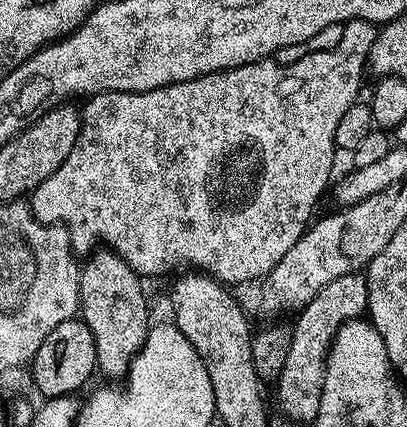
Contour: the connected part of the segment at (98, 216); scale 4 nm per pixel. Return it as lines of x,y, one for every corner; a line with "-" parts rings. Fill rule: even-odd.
350,18
348,22
344,23
345,31
339,40
339,44
335,44
330,50
322,50
320,48
313,48
310,54
305,54
302,58
297,58
294,62
289,62
284,66
281,62
273,62
277,60
262,60
260,62
245,62
242,66
230,66
215,70
211,74
198,74
197,77
187,80
186,82
172,82
166,86
160,86
154,90
147,92
119,92
118,90
108,90
102,94
92,95
88,99
86,106
80,107
81,111
81,131
75,140
75,148
71,148
71,152
67,156
67,160
63,160
63,164
59,164
59,168
55,172
51,172
51,176
47,176
47,180
43,180
35,189
28,195
27,205
33,211
41,222
48,222
50,224
60,224
64,226
65,231
69,233
69,247
73,250
74,255
85,256
90,253
98,244
102,247
113,250
124,262
131,267
139,276
146,276
145,274
161,274
164,270
169,270
172,266
185,266
181,268
196,268
198,271
204,272
222,283
230,284
229,282
249,282
252,278
261,280
265,275
269,274
279,260
290,251
291,246
295,244
301,236
303,236
306,229
314,221
315,213
313,209
317,206
317,201
321,198
321,193
325,190
325,185
329,182
329,173
333,170
333,154
335,154
335,128
339,122
343,112
347,108
351,108
354,102
358,101
361,90
361,77
367,74
367,59
371,50
371,44
377,39
378,27
374,23
369,22
366,18

